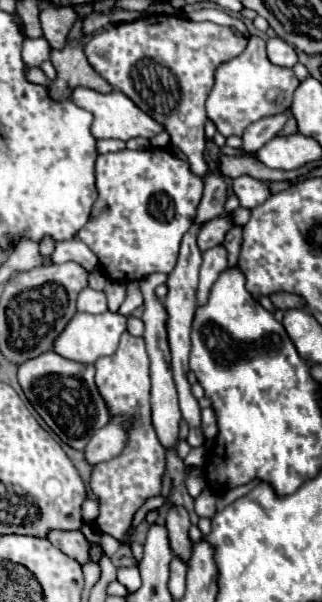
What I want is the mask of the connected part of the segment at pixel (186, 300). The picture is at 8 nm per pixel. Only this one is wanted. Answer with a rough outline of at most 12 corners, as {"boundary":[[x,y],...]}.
{"boundary":[[201,224],[181,242],[165,298],[169,348],[187,442],[203,446],[201,410],[187,382]]}

